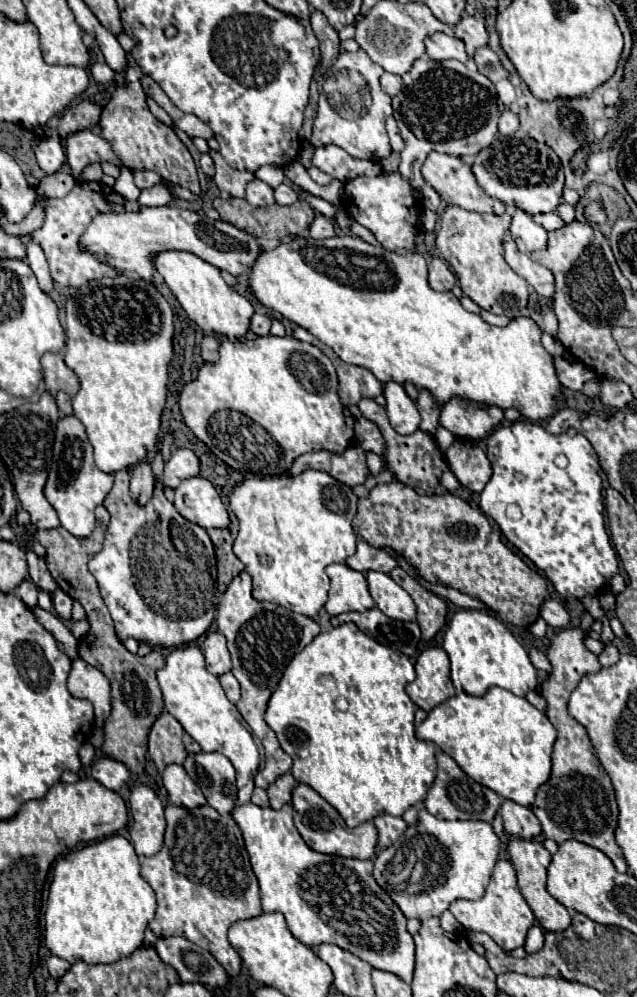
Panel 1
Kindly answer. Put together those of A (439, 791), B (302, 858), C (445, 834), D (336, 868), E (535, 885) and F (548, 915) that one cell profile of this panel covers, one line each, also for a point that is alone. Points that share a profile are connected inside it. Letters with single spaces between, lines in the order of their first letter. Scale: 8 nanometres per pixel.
A
B D
C
E F

